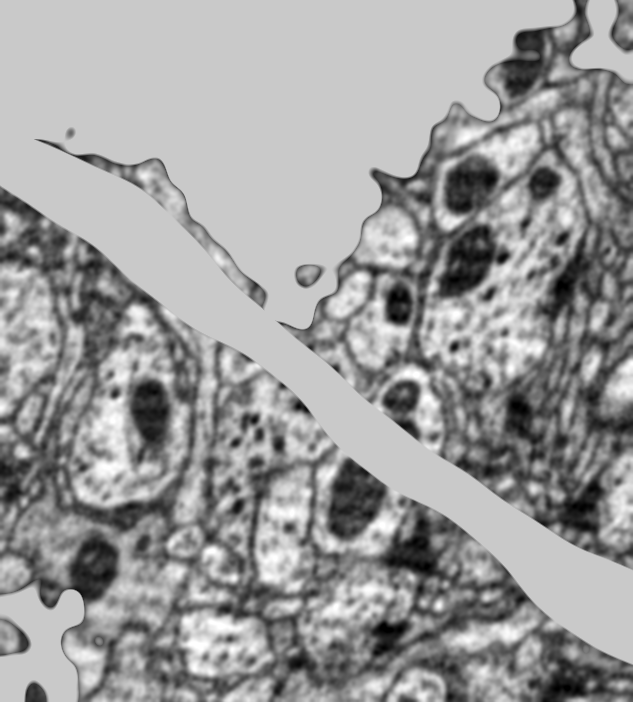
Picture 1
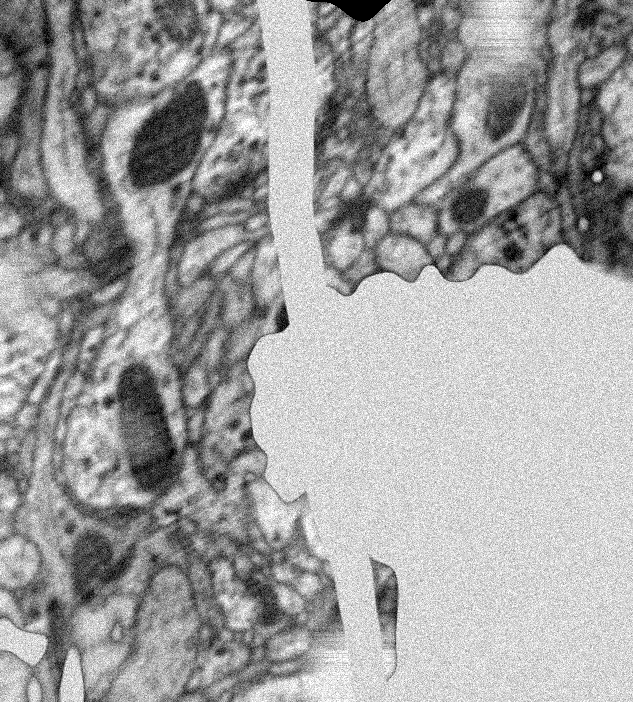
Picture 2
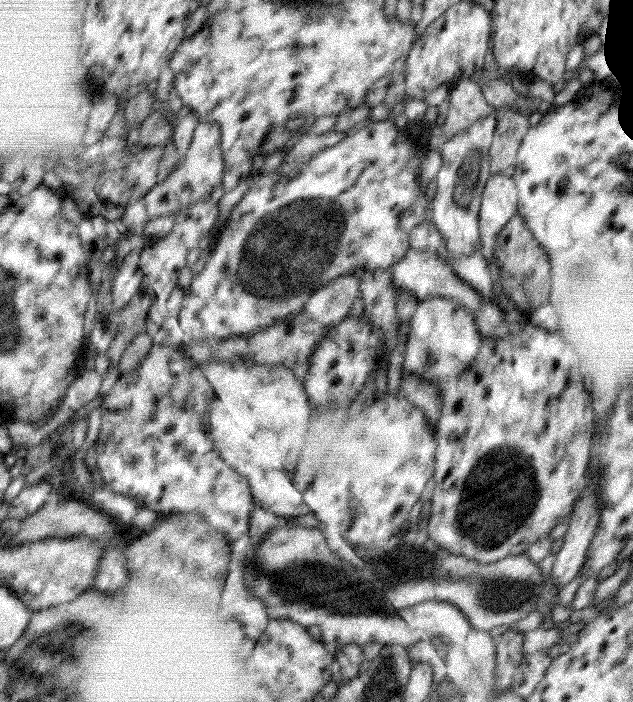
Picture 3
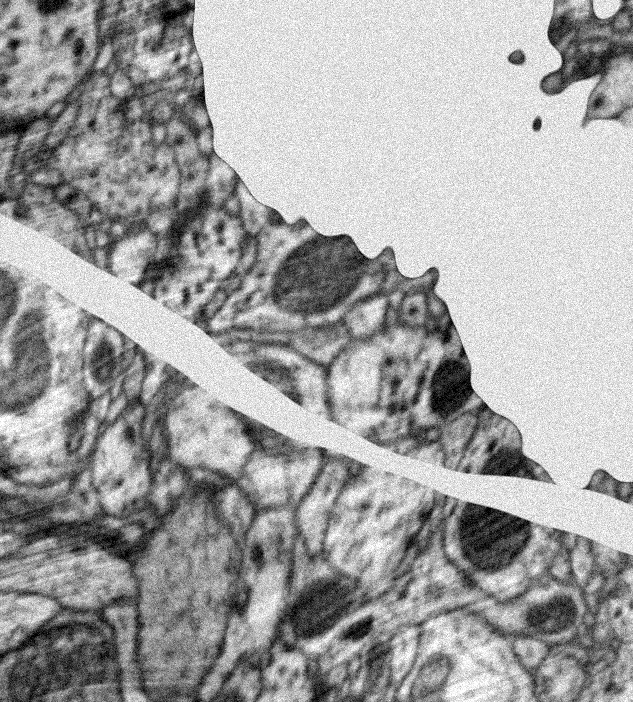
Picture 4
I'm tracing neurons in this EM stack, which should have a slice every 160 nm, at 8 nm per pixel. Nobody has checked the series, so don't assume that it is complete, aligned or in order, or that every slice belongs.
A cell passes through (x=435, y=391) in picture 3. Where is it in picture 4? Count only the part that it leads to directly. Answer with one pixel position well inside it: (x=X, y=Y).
(x=457, y=435)

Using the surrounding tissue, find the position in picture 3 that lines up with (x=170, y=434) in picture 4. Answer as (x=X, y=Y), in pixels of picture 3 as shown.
(x=185, y=421)

